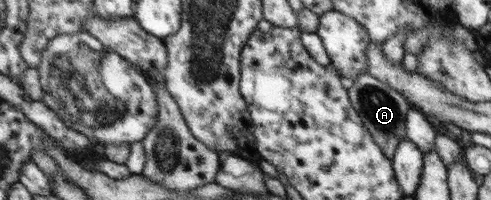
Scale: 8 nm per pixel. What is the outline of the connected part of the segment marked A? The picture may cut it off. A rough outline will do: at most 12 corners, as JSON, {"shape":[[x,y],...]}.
{"shape":[[369,75],[347,90],[375,144],[392,160],[410,102]]}

